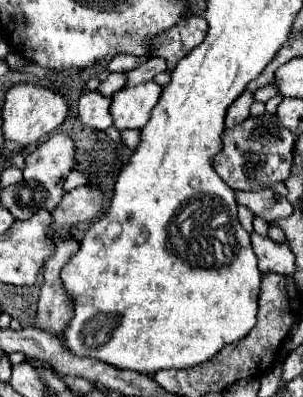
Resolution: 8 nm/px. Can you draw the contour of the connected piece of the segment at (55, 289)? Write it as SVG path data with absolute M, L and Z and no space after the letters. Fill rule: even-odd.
M75 237L57 239L55 253L43 263L43 287L39 295L37 325L45 331L61 333L73 317L71 299L67 297L67 293L63 293L59 273L77 249L79 249L79 241Z

